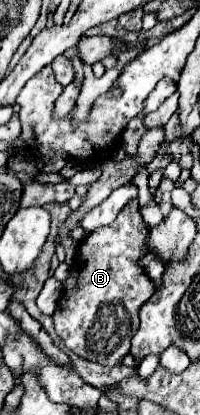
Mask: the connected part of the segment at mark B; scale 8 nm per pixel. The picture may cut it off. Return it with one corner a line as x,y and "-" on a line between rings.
135,197
109,227
97,229
81,241
71,275
63,283
65,295
53,313
57,335
65,341
65,347
79,357
113,367
129,353
131,337
135,329
139,329
139,305
155,293
155,283
137,265
137,259
147,253
145,239
147,225
137,211

